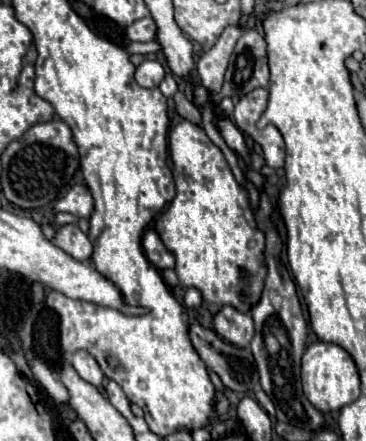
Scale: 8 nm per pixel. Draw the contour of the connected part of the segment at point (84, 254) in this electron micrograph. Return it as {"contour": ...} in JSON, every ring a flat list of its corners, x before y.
{"contour":[[62,225,52,243,78,261,88,261,92,257,92,243,78,225]]}

